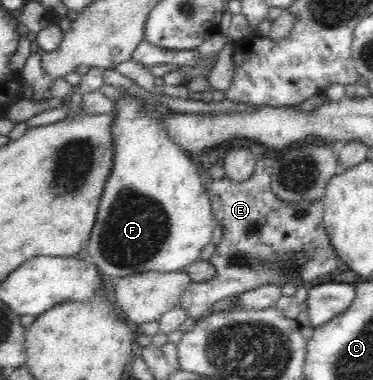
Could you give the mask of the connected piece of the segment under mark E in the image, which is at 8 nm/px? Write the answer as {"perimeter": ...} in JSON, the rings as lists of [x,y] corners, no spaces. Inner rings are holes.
{"perimeter":[[[263,151],[260,156],[257,156],[254,172],[250,178],[242,182],[234,182],[227,176],[214,178],[209,175],[204,181],[204,186],[212,201],[212,217],[223,226],[223,237],[217,244],[217,251],[208,260],[214,266],[214,276],[202,282],[190,282],[181,296],[180,303],[187,310],[190,318],[200,318],[212,304],[216,304],[223,298],[241,295],[264,284],[284,286],[296,283],[299,286],[330,272],[338,270],[345,272],[322,224],[324,203],[318,199],[304,200],[297,204],[278,198],[271,188],[271,176],[276,167],[275,164],[276,160]],[[296,210],[305,212],[306,216],[294,217]]]}

